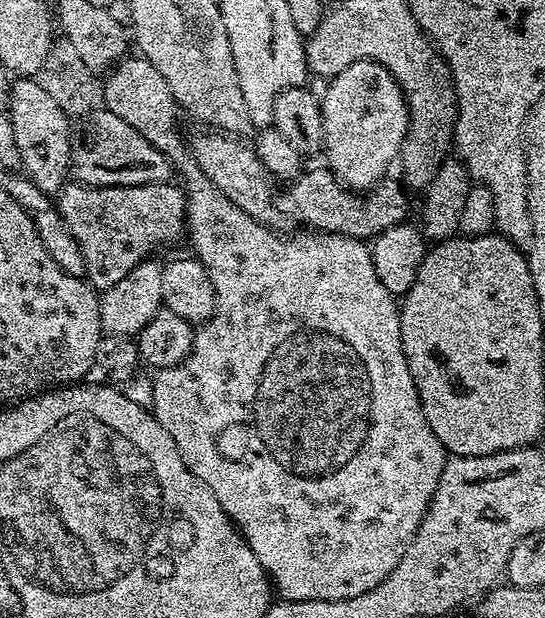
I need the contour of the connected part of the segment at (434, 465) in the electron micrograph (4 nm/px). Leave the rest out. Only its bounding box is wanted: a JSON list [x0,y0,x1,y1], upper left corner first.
[101,59,447,588]

